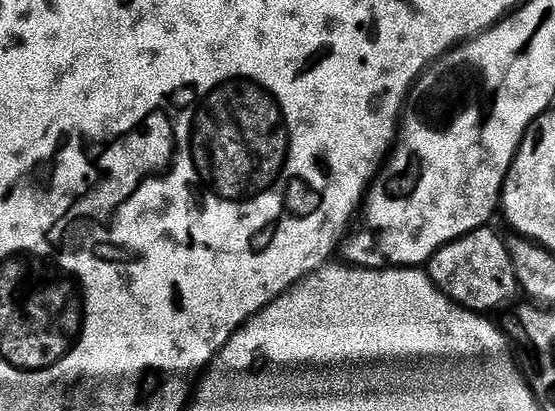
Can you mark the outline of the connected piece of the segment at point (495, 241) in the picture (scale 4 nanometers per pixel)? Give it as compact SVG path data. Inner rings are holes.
M489 226L476 228L466 236L444 244L427 265L430 280L444 296L478 314L492 313L492 308L499 307L519 292L506 241L500 240L491 229Z

